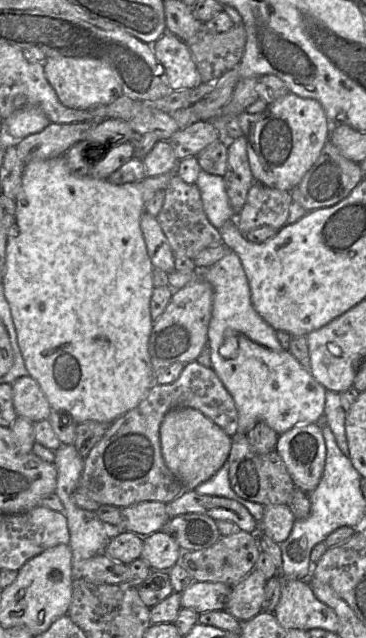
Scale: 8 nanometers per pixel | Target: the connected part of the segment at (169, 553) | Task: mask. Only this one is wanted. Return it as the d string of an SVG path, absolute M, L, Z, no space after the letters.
M164 530L156 531L143 538L141 558L153 570L168 572L179 563L182 552L177 541Z

